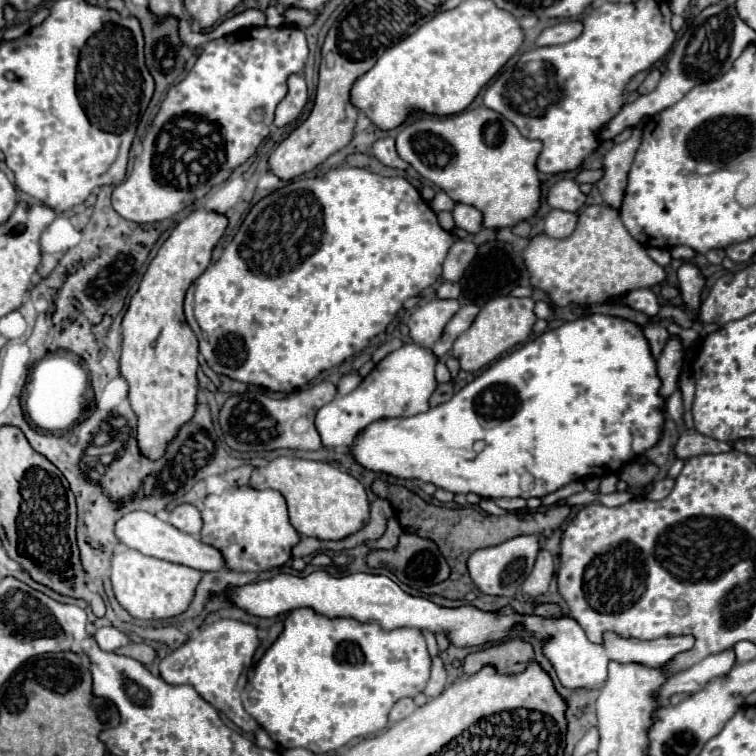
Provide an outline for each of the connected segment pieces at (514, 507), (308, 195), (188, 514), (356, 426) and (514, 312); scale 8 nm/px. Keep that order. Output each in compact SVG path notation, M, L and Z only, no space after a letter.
M499 498L495 502L497 502L499 508L505 508L509 512L517 512L517 510L525 508L525 500L523 498Z
M343 166L333 168L321 178L301 178L293 180L287 186L279 188L277 192L261 198L245 216L239 232L231 240L231 244L225 248L223 256L213 264L213 268L207 268L197 280L195 280L195 320L201 326L201 344L199 352L205 356L207 364L223 376L263 386L273 392L293 392L295 388L301 388L309 384L313 378L317 378L323 370L329 370L333 366L339 366L347 358L351 358L355 352L363 350L371 338L381 334L389 322L395 318L395 314L403 308L403 302L411 296L417 296L421 290L431 286L439 276L443 268L443 260L455 242L453 234L443 230L437 222L435 212L431 206L421 198L421 194L405 180L405 178L385 178L379 174L373 174L363 168Z
M181 504L177 506L173 512L169 512L169 522L181 530L181 532L187 532L187 534L199 534L201 528L203 528L203 518L201 518L201 512L195 508L195 506L189 506L189 504Z
M403 344L399 350L391 352L369 372L369 376L363 378L357 390L347 396L337 396L317 412L315 426L321 434L323 446L351 448L359 432L375 420L411 416L429 410L429 398L437 388L435 364L437 360L433 352L419 344Z
M511 296L493 298L491 302L487 302L487 306L483 306L481 312L477 314L471 328L465 330L453 344L453 356L459 360L461 370L477 372L483 366L497 360L501 354L521 344L531 334L531 328L537 320L537 316L533 314L533 306L535 302L531 298L511 298Z

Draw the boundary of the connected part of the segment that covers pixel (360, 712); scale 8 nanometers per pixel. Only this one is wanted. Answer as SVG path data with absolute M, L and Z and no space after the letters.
M295 608L285 618L283 634L254 667L253 677L243 691L242 702L246 712L283 748L303 747L314 754L331 753L353 738L385 730L391 706L399 698L413 698L425 688L429 666L431 658L427 654L425 638L417 628L383 630L375 622L329 618L311 608Z

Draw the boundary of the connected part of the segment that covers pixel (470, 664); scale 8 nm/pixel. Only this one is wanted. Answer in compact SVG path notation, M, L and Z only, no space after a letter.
M515 636L515 638L507 638L499 644L487 646L485 650L477 650L467 654L465 662L463 662L463 670L465 674L475 674L483 664L493 664L499 672L519 672L525 670L527 662L531 662L533 658L533 646L529 642L525 642L523 638Z

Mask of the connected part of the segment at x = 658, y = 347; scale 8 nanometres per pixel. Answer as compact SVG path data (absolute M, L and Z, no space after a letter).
M649 324L649 326L643 328L643 334L645 334L645 338L649 340L649 346L651 346L653 356L659 358L659 354L661 354L661 350L663 350L665 342L669 340L667 328L661 326L661 324Z

